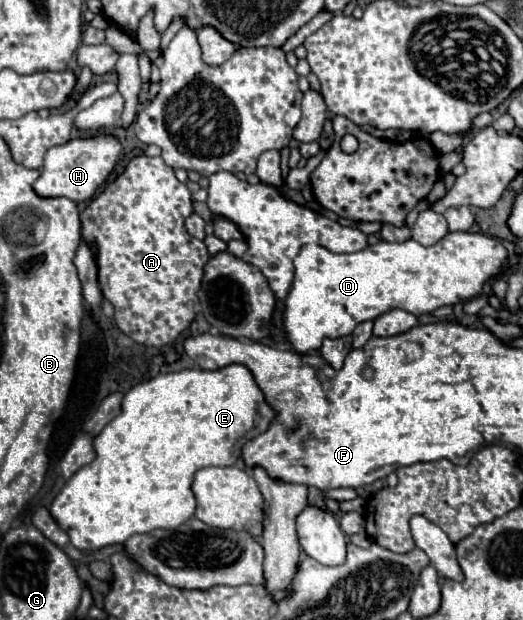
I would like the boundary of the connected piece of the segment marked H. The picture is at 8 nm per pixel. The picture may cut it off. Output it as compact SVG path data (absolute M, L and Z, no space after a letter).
M105 135L91 139L73 139L65 145L51 147L45 153L45 165L41 169L39 179L33 183L33 189L43 199L67 197L75 203L89 201L95 197L97 189L111 175L119 153L121 153L121 143L115 137L105 137Z

